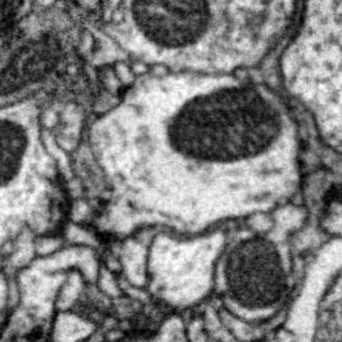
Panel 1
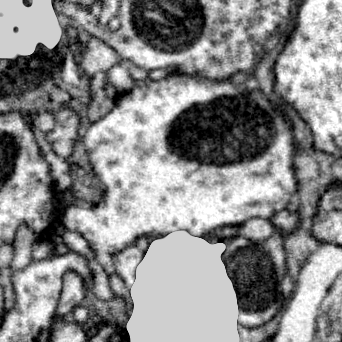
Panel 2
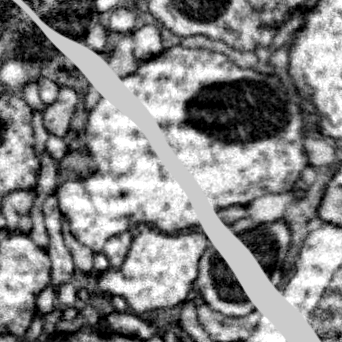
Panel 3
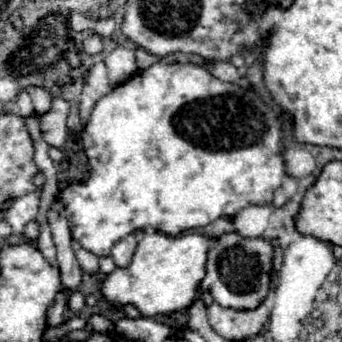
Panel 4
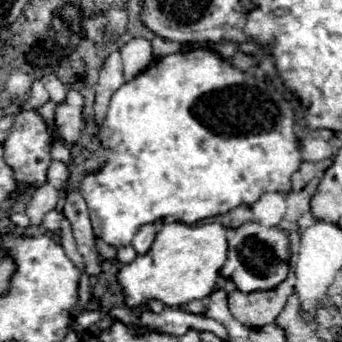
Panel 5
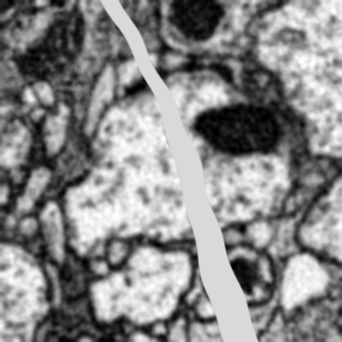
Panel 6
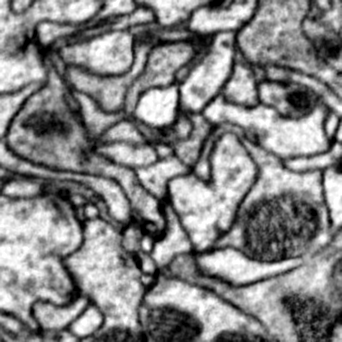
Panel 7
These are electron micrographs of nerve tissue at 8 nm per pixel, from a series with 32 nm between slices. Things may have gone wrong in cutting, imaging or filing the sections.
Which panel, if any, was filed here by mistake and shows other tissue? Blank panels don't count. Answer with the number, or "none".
7

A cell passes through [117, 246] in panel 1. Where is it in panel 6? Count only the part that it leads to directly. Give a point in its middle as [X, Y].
[118, 251]

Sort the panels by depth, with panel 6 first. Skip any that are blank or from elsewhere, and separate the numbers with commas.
6, 5, 4, 3, 2, 1

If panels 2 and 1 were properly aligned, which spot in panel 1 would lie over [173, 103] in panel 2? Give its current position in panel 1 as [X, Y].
[176, 96]

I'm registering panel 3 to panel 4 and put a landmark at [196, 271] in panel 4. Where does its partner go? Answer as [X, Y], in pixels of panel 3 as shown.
[189, 270]

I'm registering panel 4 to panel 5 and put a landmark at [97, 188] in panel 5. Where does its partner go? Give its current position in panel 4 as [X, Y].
[78, 196]

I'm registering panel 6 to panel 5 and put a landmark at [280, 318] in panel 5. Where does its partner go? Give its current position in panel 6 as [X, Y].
[264, 340]

